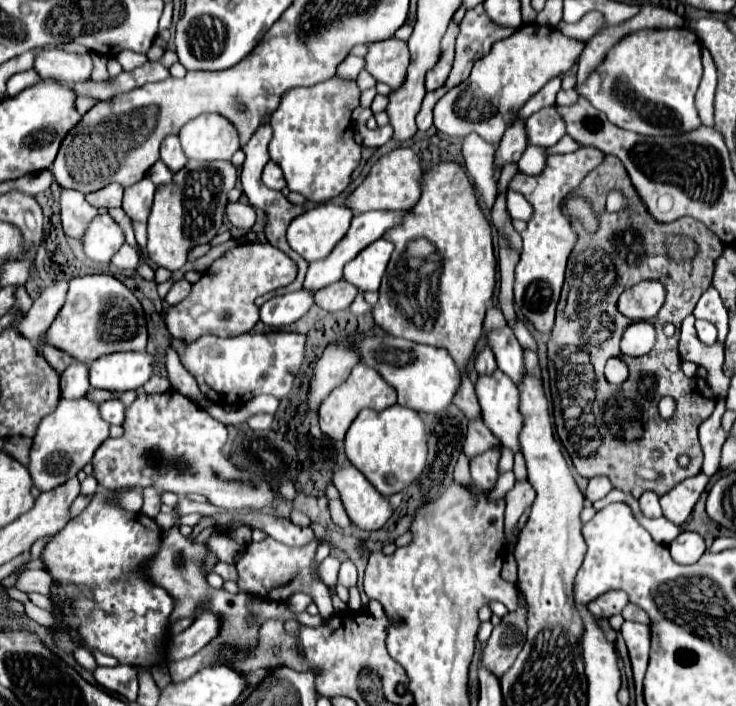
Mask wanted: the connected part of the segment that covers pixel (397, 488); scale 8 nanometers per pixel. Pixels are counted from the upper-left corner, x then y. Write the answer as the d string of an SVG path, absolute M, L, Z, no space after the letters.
M391 406L387 410L361 410L345 436L345 454L349 462L373 484L373 488L389 498L403 492L425 468L427 436L419 414L405 406Z

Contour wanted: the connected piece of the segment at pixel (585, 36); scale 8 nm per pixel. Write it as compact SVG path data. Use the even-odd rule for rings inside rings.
M597 10L585 14L579 22L575 24L567 24L567 22L559 22L557 28L565 34L565 36L571 36L571 38L579 38L583 42L587 42L589 38L593 38L605 24L605 18L601 18L601 14Z

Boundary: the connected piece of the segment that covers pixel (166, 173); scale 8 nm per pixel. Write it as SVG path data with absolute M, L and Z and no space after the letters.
M157 160L157 162L151 166L151 170L149 170L149 174L147 174L147 176L151 178L151 182L153 182L155 186L165 184L165 182L171 182L171 178L173 178L171 170L169 170L161 160Z

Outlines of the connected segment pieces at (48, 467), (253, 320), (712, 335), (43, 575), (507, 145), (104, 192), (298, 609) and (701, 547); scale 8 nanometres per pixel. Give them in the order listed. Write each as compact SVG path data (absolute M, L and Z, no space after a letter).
M87 398L79 400L61 400L57 410L41 420L33 436L33 446L29 452L29 474L33 484L41 490L53 490L73 478L85 464L91 462L95 450L109 436L109 424L101 418L97 404Z
M269 242L239 244L203 272L203 276L193 284L191 294L183 302L167 308L163 322L171 336L185 342L193 342L203 334L221 338L247 334L259 322L259 308L255 306L255 298L291 284L295 276L295 262Z
M697 320L697 336L699 336L699 340L705 344L705 346L711 346L715 340L717 340L717 330L715 330L715 326L711 326L709 322L705 322L705 320Z
M27 570L17 580L17 588L23 592L39 592L43 596L51 596L53 590L53 576L45 570Z
M513 122L501 140L501 146L497 150L497 162L501 162L501 166L511 160L519 162L527 146L529 146L529 140L525 138L525 122Z
M109 184L93 194L85 196L89 204L93 204L95 208L111 208L111 206L121 206L121 198L123 198L123 186L119 184Z
M303 593L293 595L286 605L294 614L299 614L306 610L307 606L312 603L312 598Z
M681 532L669 544L669 550L671 550L671 556L677 564L695 564L705 552L705 542L695 532Z

